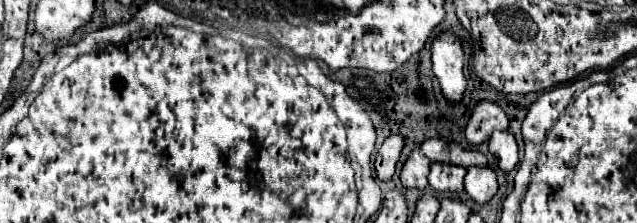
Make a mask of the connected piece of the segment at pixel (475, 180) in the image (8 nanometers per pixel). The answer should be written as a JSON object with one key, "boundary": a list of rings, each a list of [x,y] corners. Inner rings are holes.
{"boundary":[[[470,167],[468,173],[466,173],[466,177],[464,177],[464,189],[466,189],[468,197],[472,201],[476,201],[478,205],[490,203],[490,199],[498,191],[496,171],[490,169],[490,167],[484,167],[484,169]]]}

